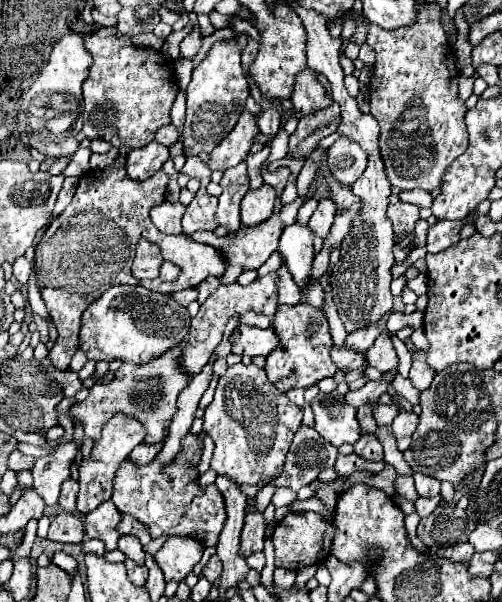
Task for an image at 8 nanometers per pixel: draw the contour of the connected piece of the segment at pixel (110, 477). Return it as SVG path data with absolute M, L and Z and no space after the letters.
M116 413L102 429L102 435L100 435L100 441L94 443L92 447L92 453L88 457L82 459L80 463L80 493L78 493L78 513L80 517L84 517L86 513L94 511L100 503L108 501L110 495L112 495L112 481L114 481L114 475L116 475L116 469L118 465L130 455L130 451L140 445L146 437L146 429L144 425L140 425L140 421L136 421L134 417L128 417L124 413Z

